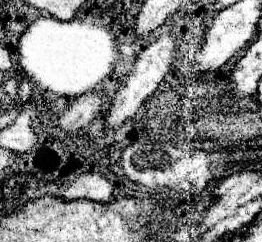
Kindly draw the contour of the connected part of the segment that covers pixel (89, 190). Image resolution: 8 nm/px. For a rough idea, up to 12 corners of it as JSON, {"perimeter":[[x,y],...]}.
{"perimeter":[[98,172],[80,174],[62,198],[112,202],[114,182]]}

